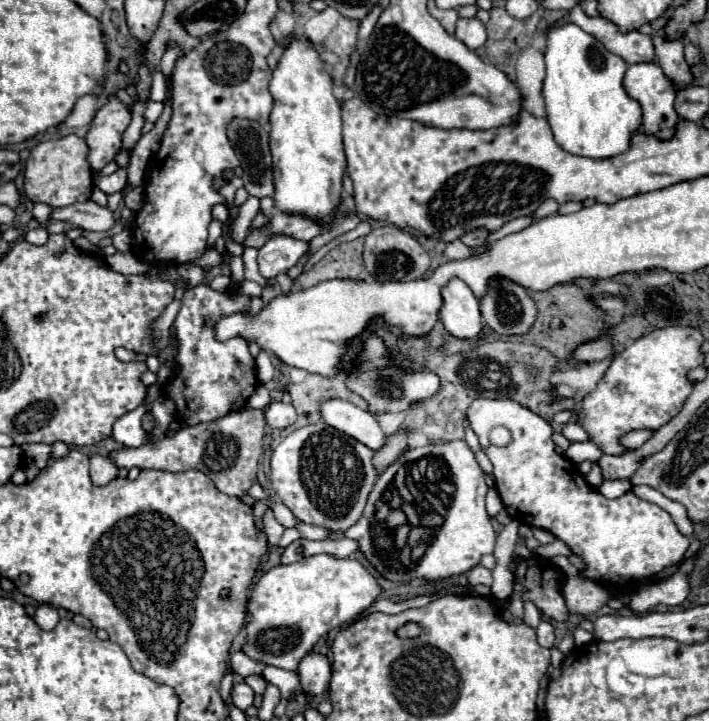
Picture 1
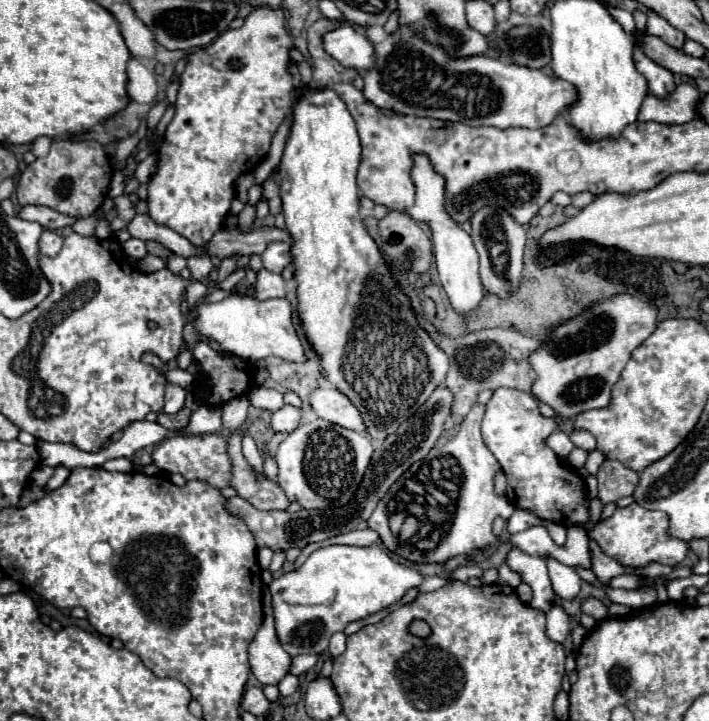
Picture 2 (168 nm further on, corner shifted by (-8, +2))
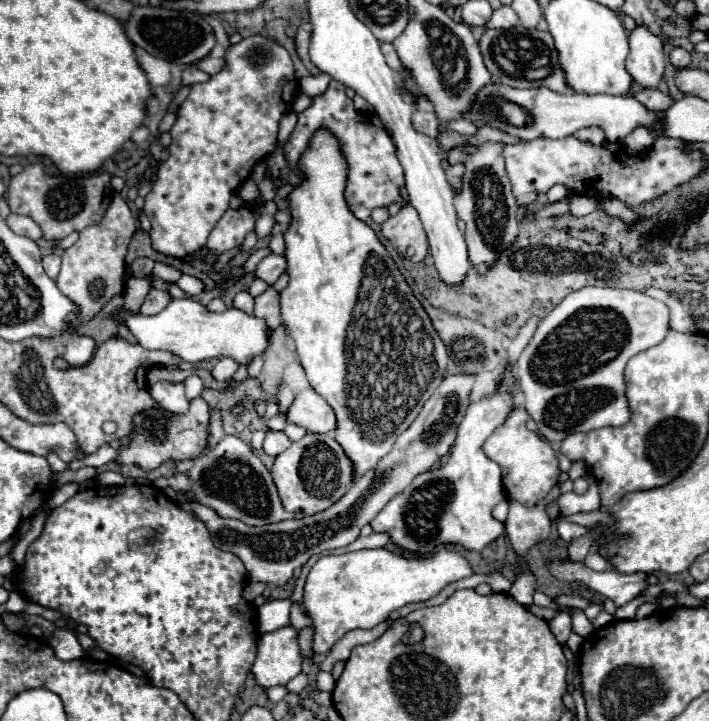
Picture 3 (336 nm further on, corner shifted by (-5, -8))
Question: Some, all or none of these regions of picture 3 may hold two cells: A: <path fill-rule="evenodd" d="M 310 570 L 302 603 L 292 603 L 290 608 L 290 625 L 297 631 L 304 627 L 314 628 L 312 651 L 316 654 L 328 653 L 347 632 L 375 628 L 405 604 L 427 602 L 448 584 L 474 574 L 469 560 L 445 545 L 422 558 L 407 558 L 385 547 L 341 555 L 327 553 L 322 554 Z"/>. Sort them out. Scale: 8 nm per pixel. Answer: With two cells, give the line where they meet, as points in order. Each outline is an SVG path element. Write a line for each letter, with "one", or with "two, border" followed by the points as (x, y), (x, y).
A: one

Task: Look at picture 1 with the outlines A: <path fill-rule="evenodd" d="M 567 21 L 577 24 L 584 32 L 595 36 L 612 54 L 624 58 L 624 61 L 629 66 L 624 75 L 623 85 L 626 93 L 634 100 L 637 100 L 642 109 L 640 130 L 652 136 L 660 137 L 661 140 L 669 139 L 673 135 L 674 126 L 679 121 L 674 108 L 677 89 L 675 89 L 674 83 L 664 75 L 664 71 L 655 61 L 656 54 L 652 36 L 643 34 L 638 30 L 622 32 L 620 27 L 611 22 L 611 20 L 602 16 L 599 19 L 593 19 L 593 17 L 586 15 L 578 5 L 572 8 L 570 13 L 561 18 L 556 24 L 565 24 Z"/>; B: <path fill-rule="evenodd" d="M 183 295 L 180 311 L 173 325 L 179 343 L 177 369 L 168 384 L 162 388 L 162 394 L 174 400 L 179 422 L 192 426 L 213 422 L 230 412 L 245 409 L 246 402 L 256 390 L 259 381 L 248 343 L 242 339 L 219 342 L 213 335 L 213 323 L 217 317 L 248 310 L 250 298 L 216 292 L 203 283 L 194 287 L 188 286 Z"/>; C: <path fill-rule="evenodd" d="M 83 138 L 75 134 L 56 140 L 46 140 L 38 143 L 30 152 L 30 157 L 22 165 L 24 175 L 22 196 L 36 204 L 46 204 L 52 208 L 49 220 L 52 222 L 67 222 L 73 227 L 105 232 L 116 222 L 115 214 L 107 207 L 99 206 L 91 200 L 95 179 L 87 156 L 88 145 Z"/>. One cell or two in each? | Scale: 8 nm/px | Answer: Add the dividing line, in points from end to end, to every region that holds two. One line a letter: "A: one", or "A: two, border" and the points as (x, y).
A: two, border (655, 62), (641, 62), (628, 64)
B: one
C: two, border (90, 200), (86, 199), (52, 208)

